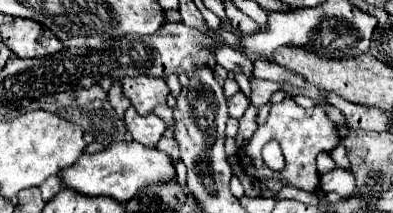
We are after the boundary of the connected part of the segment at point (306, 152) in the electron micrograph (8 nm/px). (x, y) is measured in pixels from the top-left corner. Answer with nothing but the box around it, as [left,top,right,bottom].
[238,97,340,193]

